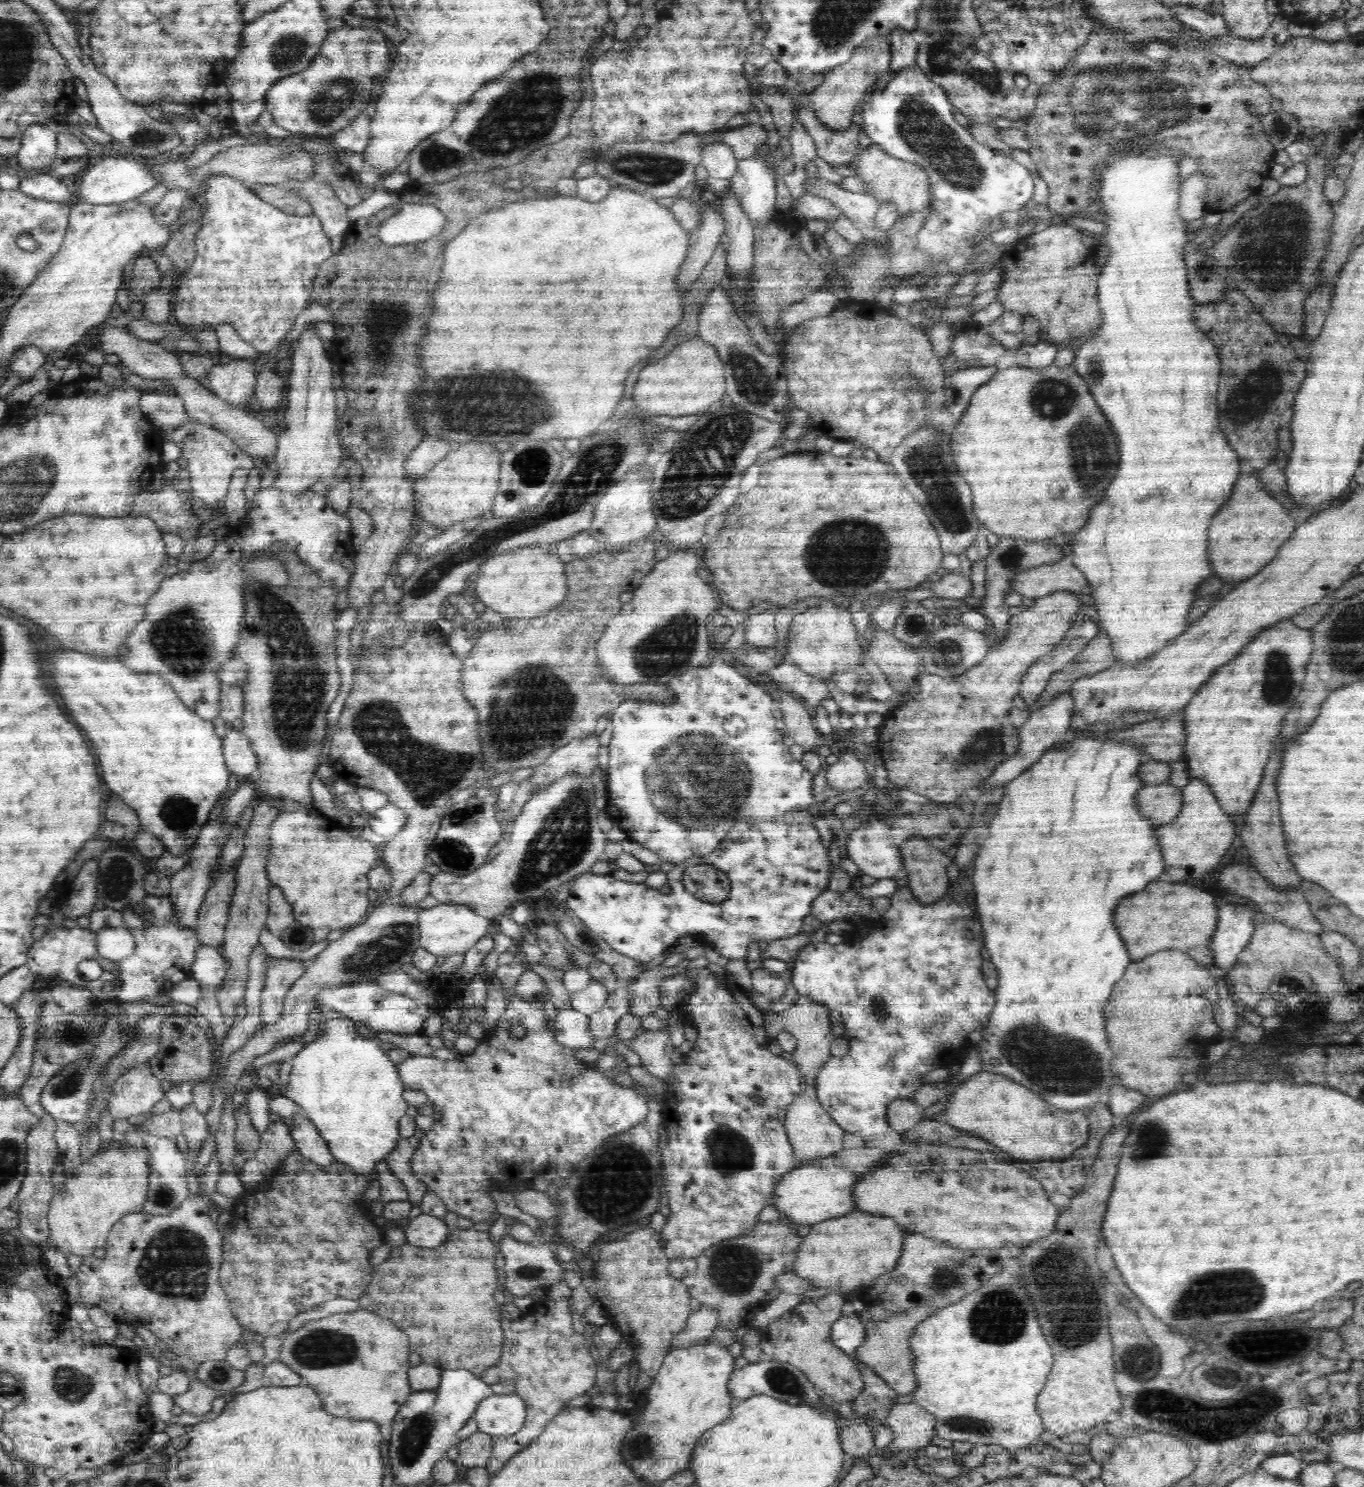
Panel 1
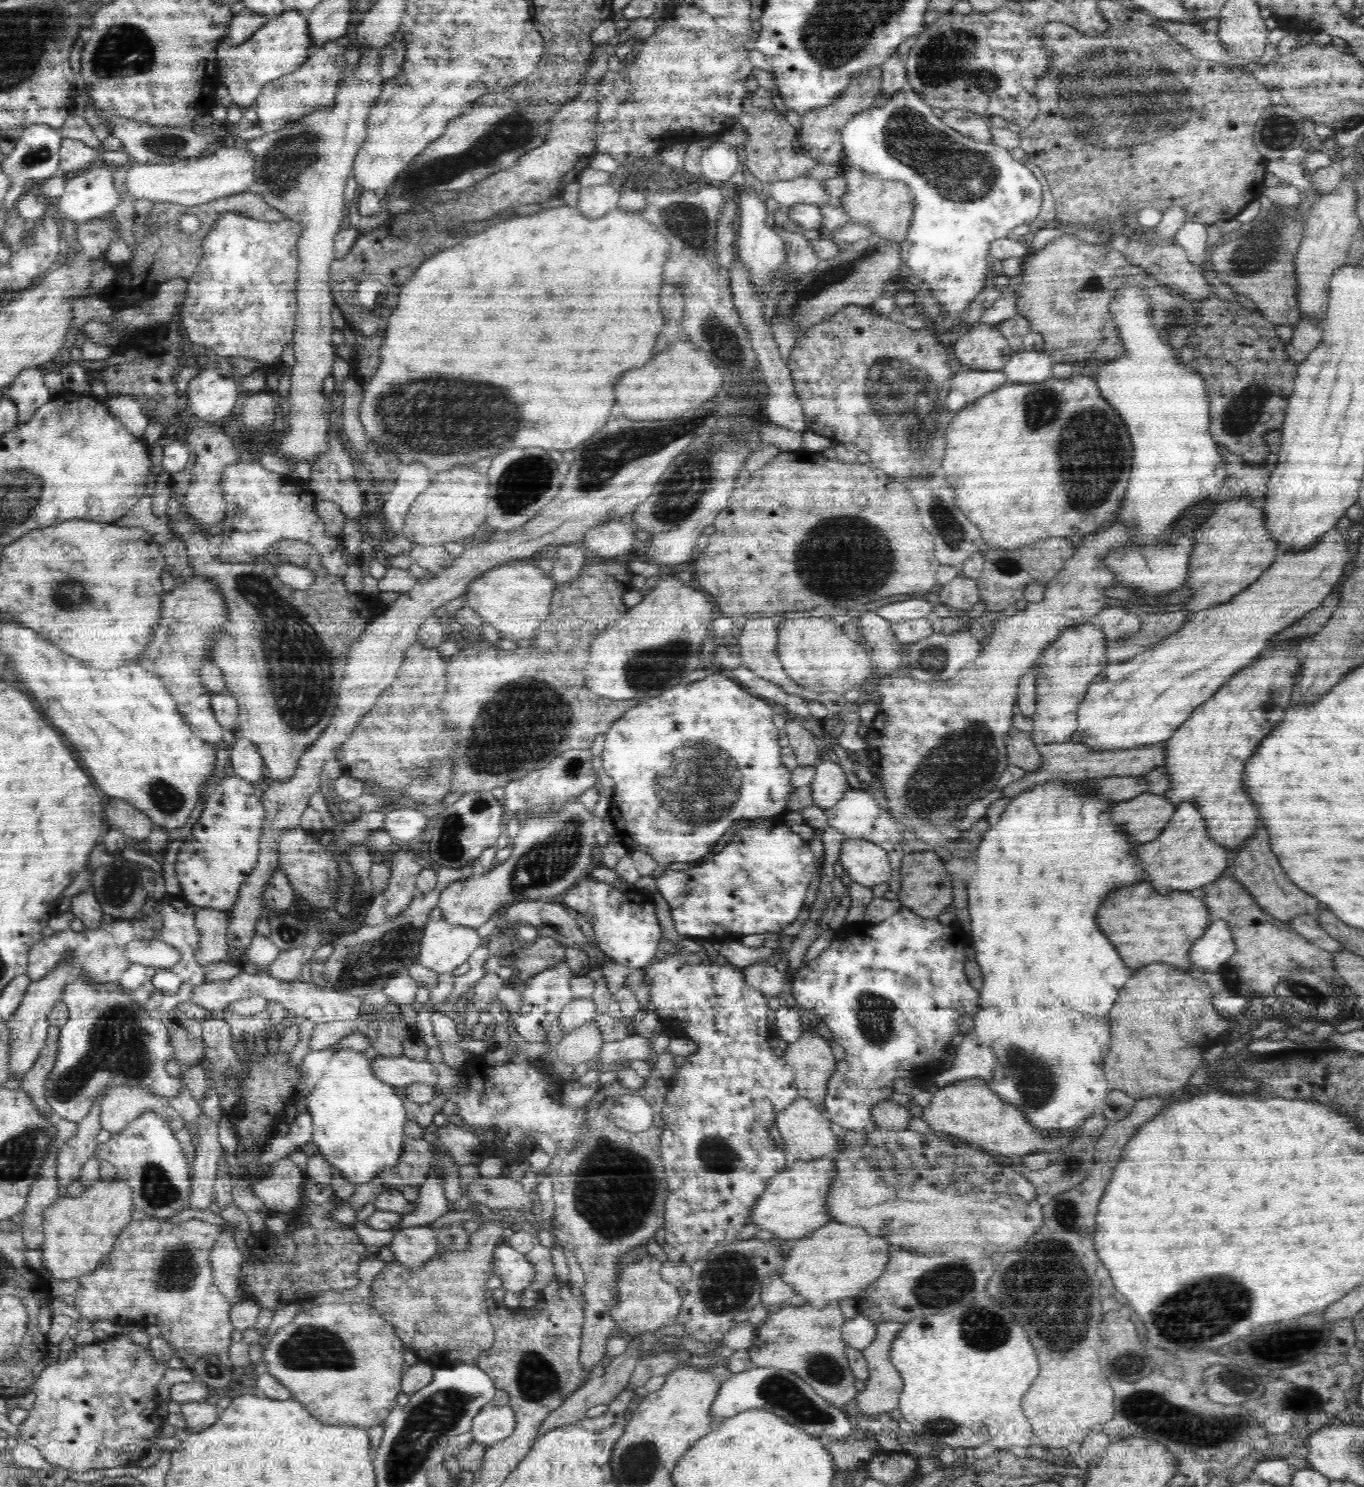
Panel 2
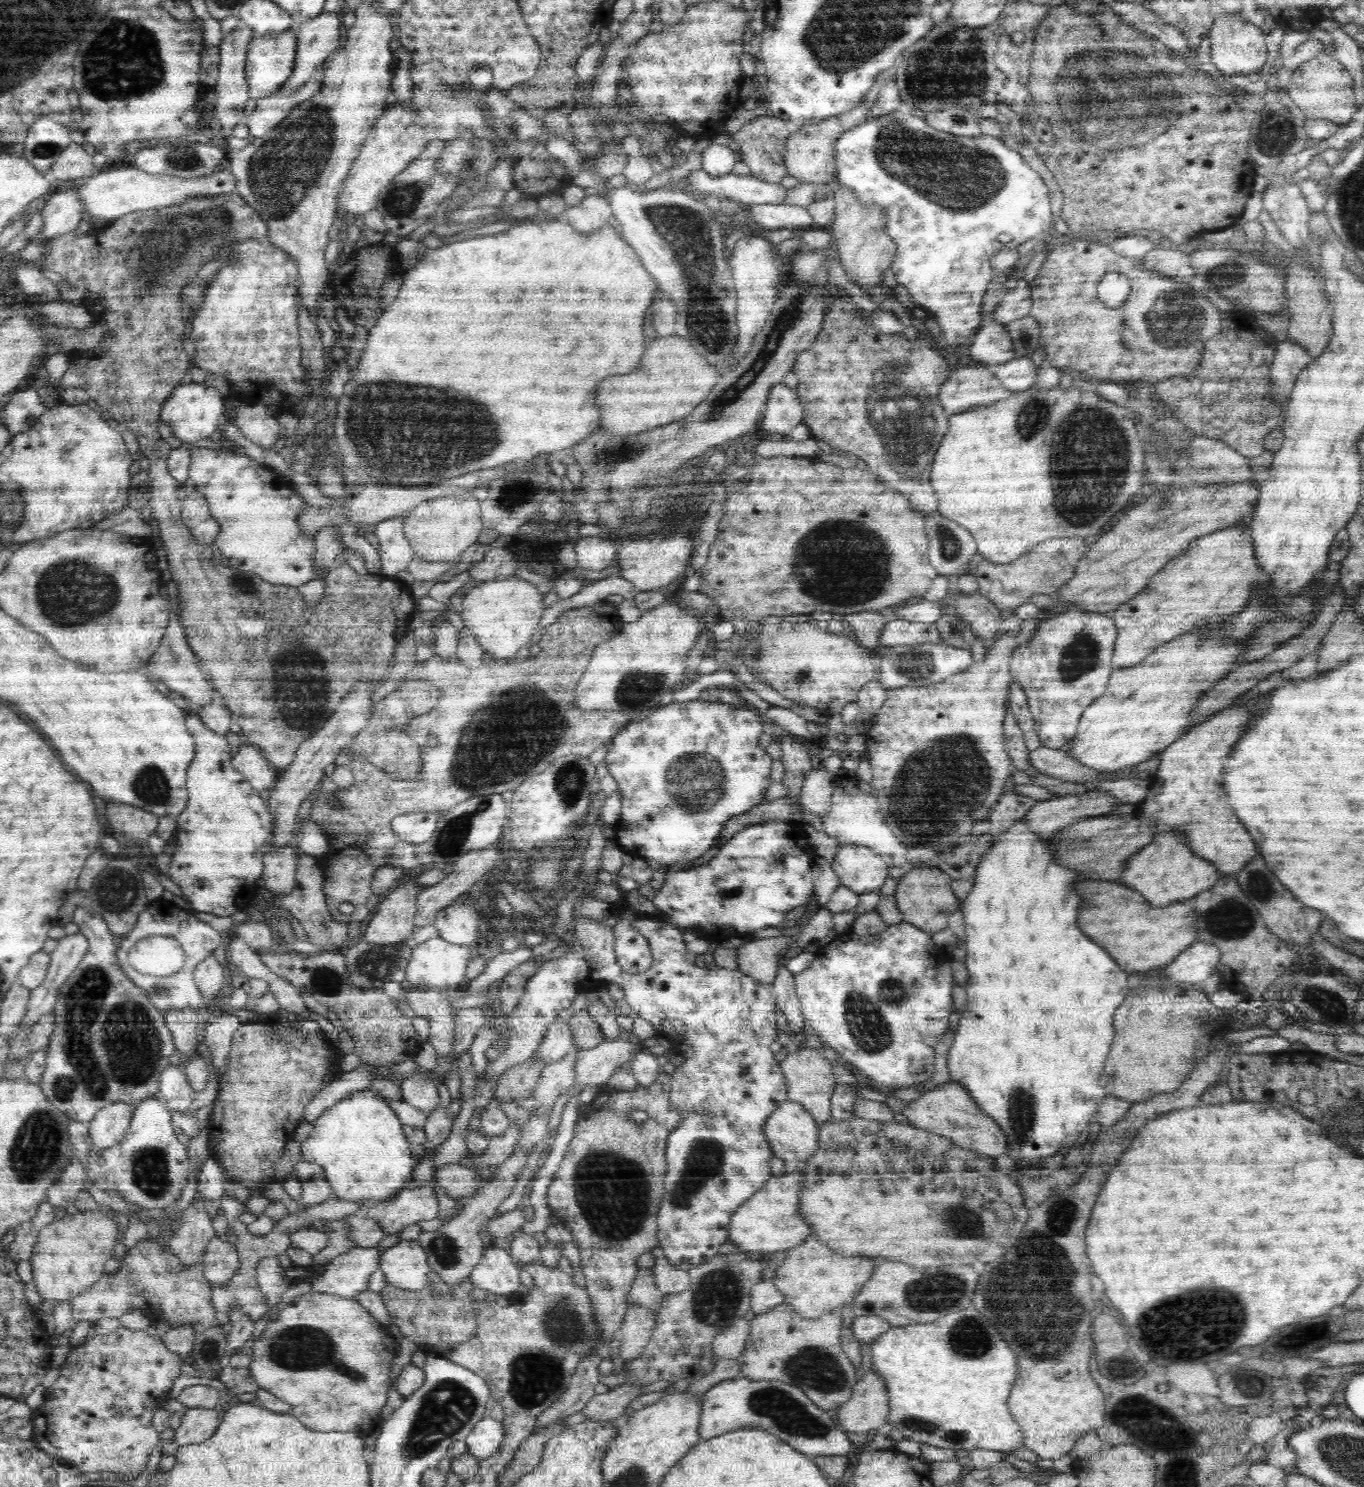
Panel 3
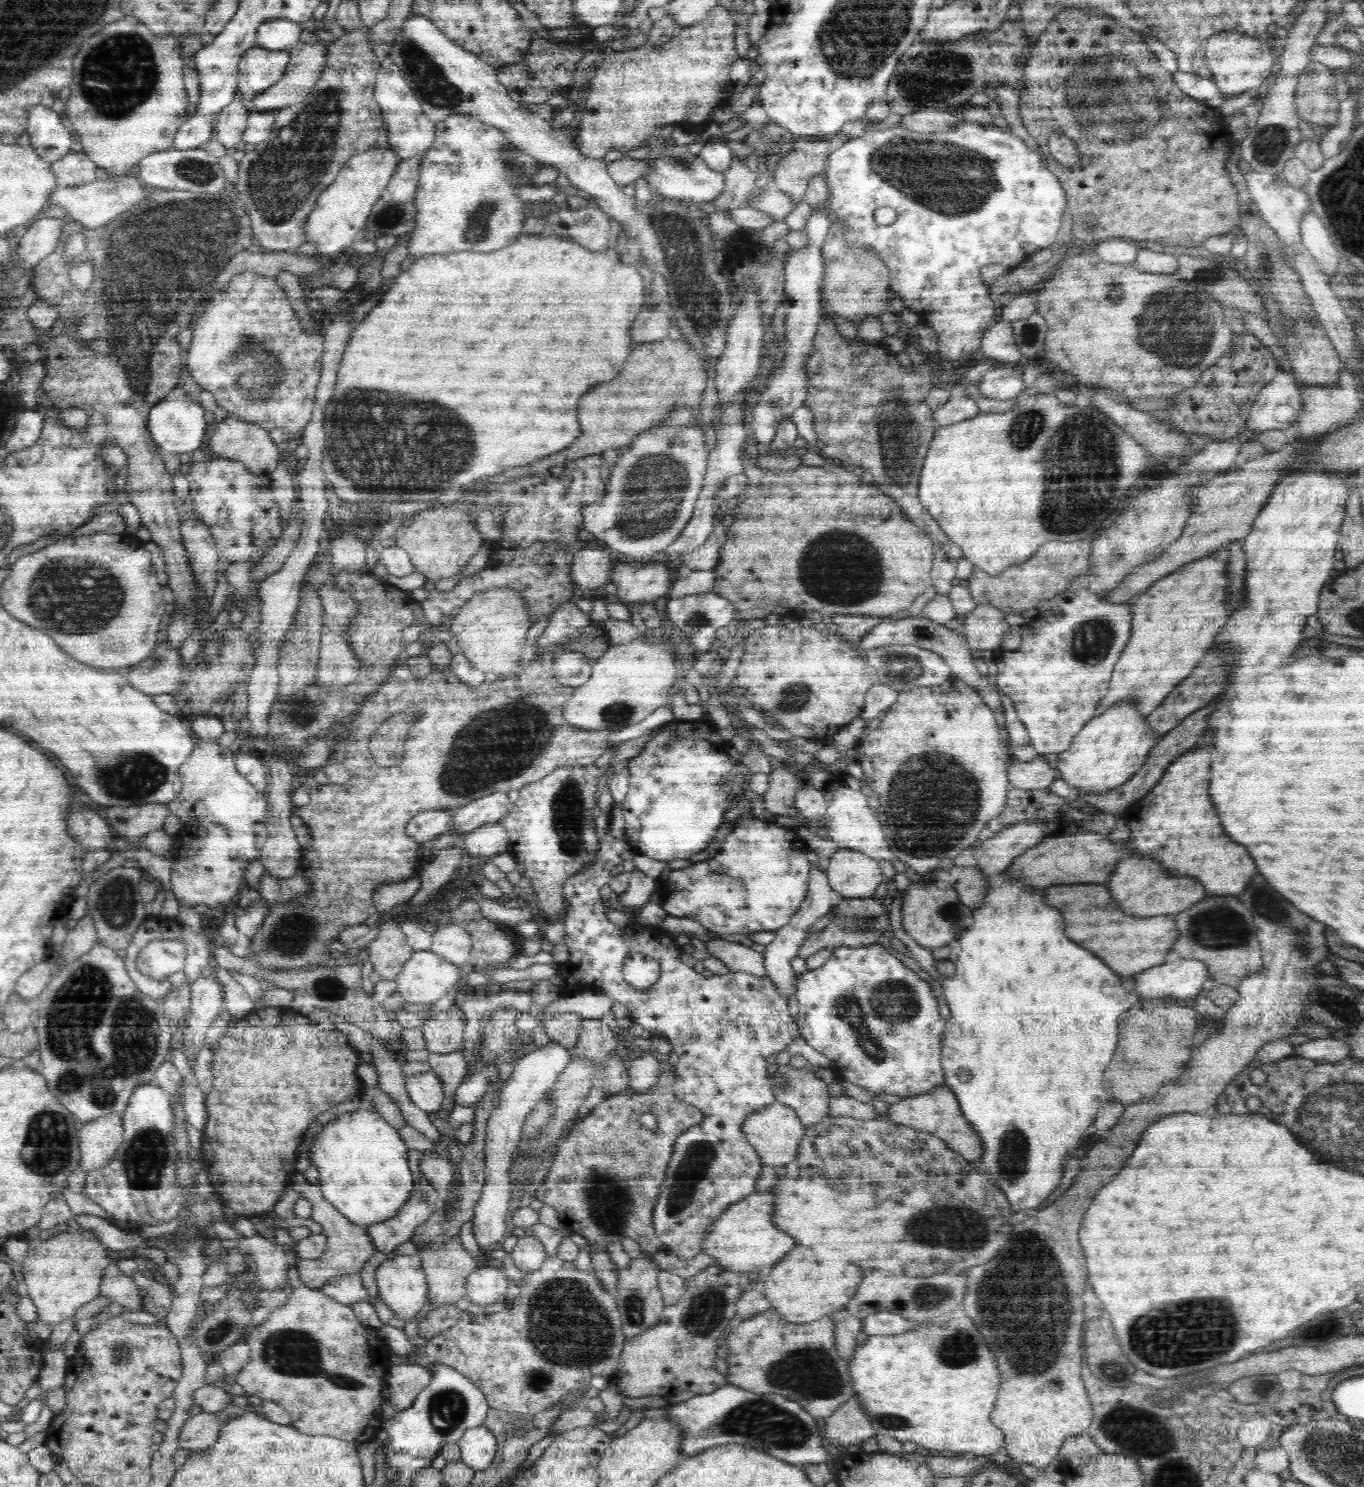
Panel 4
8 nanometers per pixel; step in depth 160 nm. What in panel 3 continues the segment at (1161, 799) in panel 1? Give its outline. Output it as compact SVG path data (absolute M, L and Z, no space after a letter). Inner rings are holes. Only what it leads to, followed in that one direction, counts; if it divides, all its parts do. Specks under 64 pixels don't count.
M1135 813L1128 820L1099 815L1086 817L1058 832L1052 840L1056 862L1064 868L1072 868L1080 878L1098 878L1098 881L1115 881L1121 878L1122 871L1132 855L1143 846L1152 843L1156 836L1151 820L1143 820Z

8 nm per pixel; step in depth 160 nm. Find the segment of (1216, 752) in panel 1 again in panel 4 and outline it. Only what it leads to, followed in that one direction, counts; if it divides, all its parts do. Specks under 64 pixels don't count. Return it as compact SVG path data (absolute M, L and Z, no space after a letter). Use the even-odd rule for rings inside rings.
M1208 748L1186 752L1166 768L1160 782L1126 810L1125 822L1131 832L1130 855L1149 854L1163 865L1167 874L1199 880L1207 896L1239 896L1252 882L1256 866L1246 848L1234 844L1218 822L1208 798L1210 774Z

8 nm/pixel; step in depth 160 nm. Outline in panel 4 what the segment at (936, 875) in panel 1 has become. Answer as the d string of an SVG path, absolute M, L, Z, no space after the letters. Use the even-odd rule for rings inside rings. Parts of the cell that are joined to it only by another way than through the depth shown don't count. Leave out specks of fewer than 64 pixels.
M922 881L912 883L908 890L903 892L901 906L902 926L905 932L915 940L918 945L930 951L947 946L953 938L959 938L966 930L964 918L966 912L962 908L959 894L951 888L944 886L942 889L937 887L936 882Z

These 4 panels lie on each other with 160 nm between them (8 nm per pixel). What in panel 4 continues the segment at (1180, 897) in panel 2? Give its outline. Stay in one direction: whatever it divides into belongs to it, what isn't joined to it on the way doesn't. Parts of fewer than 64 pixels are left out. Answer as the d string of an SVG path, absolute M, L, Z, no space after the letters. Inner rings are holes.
M1104 884L1052 885L1043 889L1043 898L1044 904L1054 906L1062 912L1066 922L1066 936L1070 940L1076 940L1076 944L1084 944L1088 952L1094 953L1104 961L1116 975L1124 974L1124 978L1128 974L1137 974L1162 965L1165 956L1172 952L1172 947L1178 940L1174 915L1154 916L1152 920L1124 916ZM1142 924L1146 924L1146 928Z

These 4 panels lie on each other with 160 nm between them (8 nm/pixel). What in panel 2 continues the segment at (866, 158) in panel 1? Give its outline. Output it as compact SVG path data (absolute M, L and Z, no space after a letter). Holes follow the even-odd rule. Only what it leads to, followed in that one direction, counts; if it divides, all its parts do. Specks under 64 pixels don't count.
M851 166L845 174L847 189L841 196L843 209L849 216L849 222L865 224L871 228L871 234L891 240L892 242L902 242L906 239L907 230L910 228L911 216L914 210L910 204L913 193L907 184L899 180L880 180L873 178L857 166Z

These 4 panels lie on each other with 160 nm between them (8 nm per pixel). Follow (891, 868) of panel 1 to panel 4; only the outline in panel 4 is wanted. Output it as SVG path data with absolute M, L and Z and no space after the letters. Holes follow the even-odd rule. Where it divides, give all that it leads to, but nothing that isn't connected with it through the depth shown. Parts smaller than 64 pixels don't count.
M839 848L831 857L825 870L829 885L844 899L872 897L879 884L886 882L876 859L850 848Z

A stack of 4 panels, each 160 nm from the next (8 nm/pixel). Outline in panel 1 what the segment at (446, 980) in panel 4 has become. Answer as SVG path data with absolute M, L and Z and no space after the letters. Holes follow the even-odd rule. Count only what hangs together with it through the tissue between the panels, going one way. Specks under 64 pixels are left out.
M442 904L418 912L419 947L433 953L436 957L448 958L455 954L465 955L482 936L488 934L490 920L476 914L462 904Z

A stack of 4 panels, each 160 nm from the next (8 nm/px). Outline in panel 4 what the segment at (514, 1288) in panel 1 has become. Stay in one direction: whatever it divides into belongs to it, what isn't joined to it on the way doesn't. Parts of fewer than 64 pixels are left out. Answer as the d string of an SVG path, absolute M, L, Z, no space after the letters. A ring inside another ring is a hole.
M480 1267L473 1270L468 1276L466 1281L465 1295L468 1296L468 1300L472 1304L478 1304L484 1308L494 1304L494 1302L507 1301L504 1297L508 1291L508 1277L506 1276L504 1269L498 1267Z

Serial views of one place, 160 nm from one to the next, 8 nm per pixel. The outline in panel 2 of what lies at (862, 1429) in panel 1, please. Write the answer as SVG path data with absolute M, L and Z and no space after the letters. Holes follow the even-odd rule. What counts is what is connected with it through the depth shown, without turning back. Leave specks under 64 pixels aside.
M875 1438L864 1440L830 1441L826 1443L826 1452L832 1457L834 1467L840 1470L853 1470L864 1466L874 1454L882 1451Z

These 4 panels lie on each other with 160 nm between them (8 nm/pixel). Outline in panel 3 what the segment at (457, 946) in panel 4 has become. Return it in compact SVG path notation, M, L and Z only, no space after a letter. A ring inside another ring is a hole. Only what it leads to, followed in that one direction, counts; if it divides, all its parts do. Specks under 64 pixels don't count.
M459 897L446 908L442 908L436 915L433 925L437 928L439 937L450 944L474 947L480 914L474 907L476 901L473 898L468 898L468 903L460 903L462 899L463 897Z

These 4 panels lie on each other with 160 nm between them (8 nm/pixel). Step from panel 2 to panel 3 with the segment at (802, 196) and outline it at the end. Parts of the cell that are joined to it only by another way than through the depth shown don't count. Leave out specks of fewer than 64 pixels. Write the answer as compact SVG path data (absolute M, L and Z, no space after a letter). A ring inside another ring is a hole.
M704 169L692 171L679 185L683 189L694 189L710 196L719 196L738 201L743 206L780 204L787 192L780 183L764 182L754 175L740 176L733 173L710 176Z

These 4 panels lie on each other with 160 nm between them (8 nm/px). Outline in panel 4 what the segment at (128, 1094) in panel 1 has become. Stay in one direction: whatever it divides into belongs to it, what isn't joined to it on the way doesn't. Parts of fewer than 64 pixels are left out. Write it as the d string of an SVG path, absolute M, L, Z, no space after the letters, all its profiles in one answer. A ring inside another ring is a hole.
M114 1112L83 1123L78 1138L79 1168L86 1173L102 1168L112 1160L124 1140L122 1113Z

